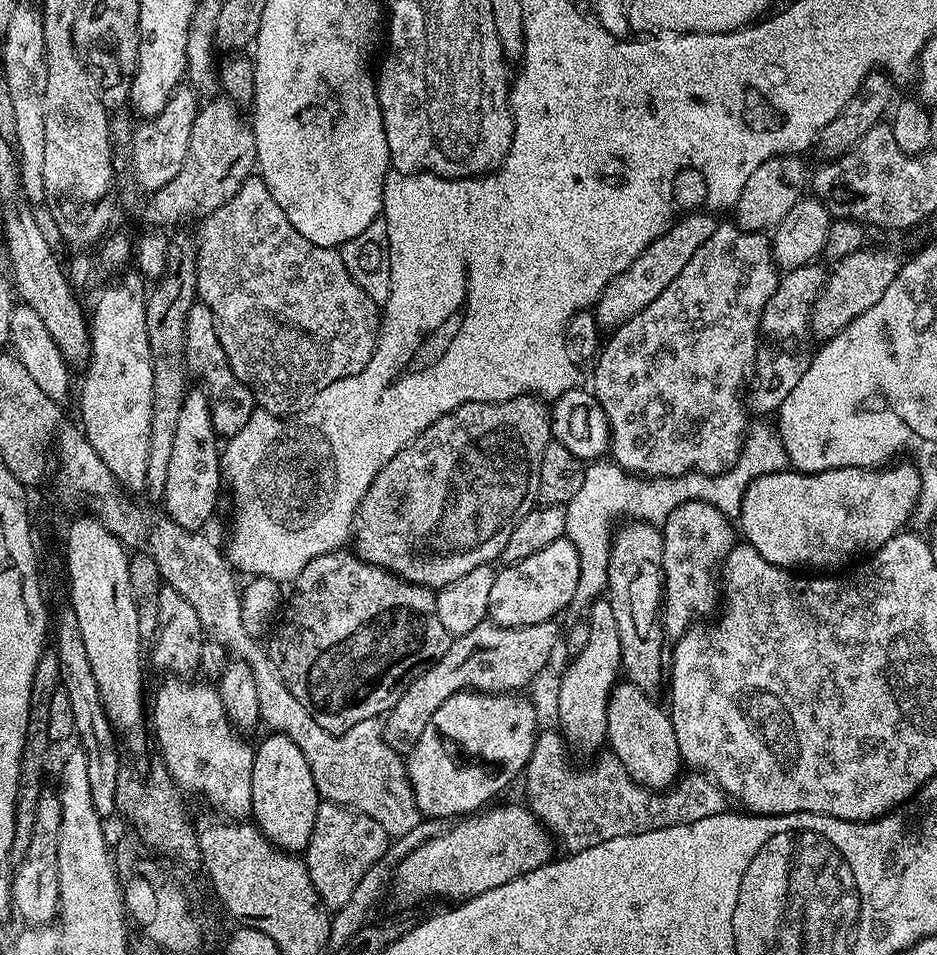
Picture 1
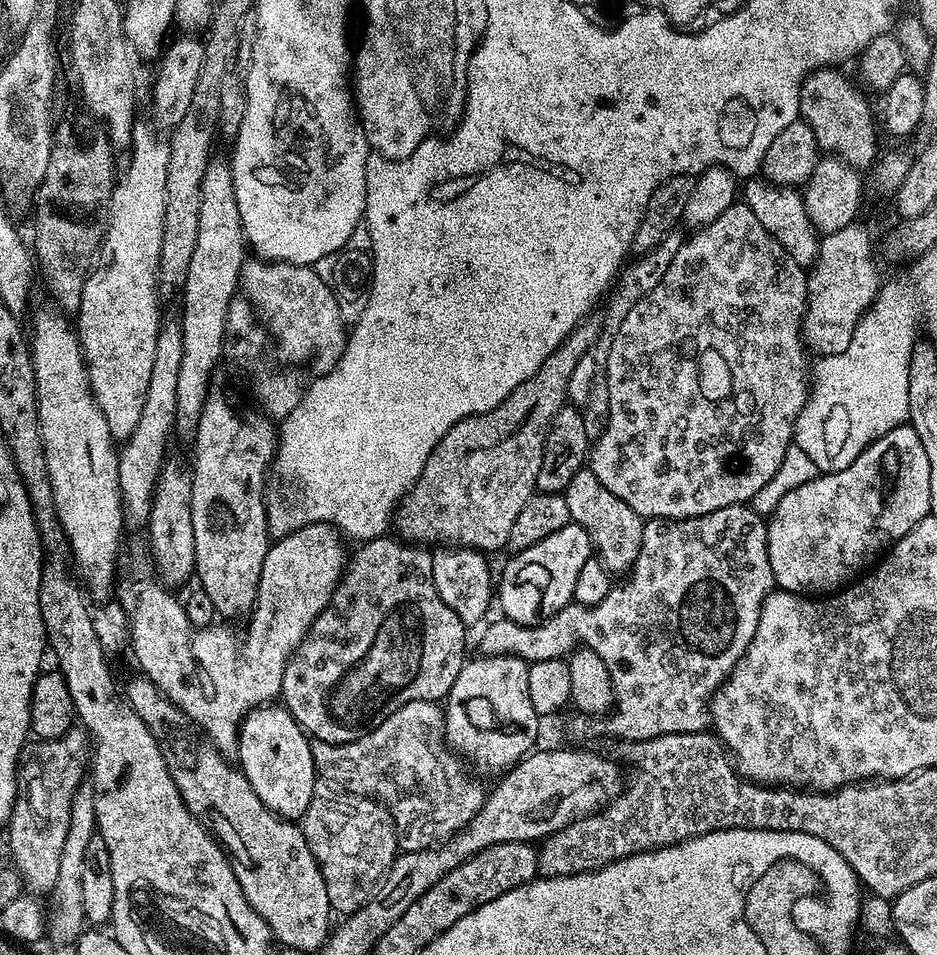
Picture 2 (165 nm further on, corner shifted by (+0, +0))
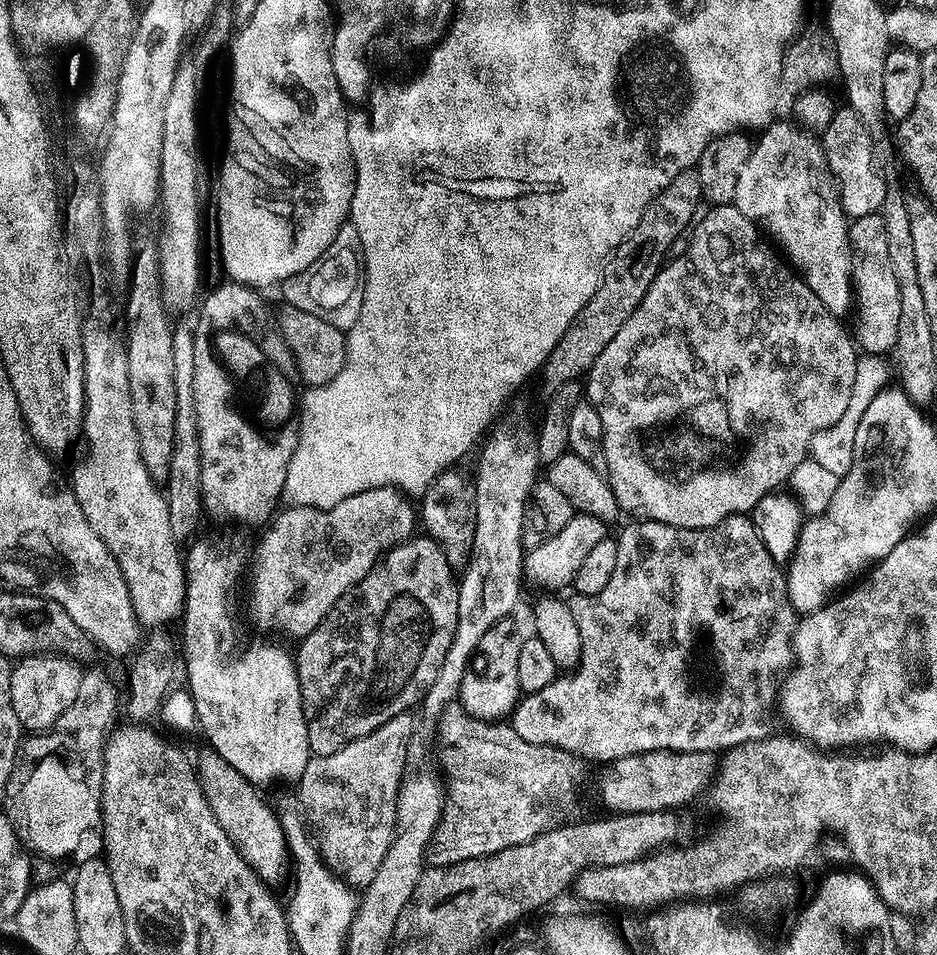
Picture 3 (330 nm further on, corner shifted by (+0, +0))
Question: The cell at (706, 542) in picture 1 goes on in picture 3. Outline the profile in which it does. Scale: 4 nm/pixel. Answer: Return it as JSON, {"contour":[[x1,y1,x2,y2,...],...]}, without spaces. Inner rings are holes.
{"contour":[[747,515,728,516,709,528,675,528,662,522,640,520,628,522,615,537,618,546,618,562,614,565,614,574,610,582,602,589,602,594,593,596,573,595,570,607,578,634,582,638,580,663,567,674,557,675,548,687,525,695,516,705,510,726,526,742,542,746,554,746,566,750,572,756,579,756,585,762,591,760,609,760,615,762,627,756,637,756,643,752,715,752,723,753,740,744,755,740,767,740,773,735,772,703,778,700,778,681,780,672,787,673,794,664,792,639,796,634,798,613,788,597,788,580,781,565,766,550,756,525],[780,676,780,677,779,677],[776,679,777,684,776,684],[640,688,640,696,632,696]]}

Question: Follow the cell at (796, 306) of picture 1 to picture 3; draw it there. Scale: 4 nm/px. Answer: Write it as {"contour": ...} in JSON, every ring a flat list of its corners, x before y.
{"contour":[[875,212,855,217,848,225,848,247,852,253,852,283,858,310,854,336,867,355,884,356,896,347,898,314,902,314,902,302,898,278,894,278,894,266,890,266,890,249,886,242,883,215]]}

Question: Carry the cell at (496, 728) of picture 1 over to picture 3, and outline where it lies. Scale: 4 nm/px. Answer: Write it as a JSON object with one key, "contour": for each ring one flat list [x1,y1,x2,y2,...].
{"contour":[[505,618,489,623,489,628,485,627,480,633,478,647,480,647,480,673,475,676,468,672,464,676,464,681,460,684,459,703,463,704,464,711,477,720,486,720,489,722,500,722,503,718,511,717,515,707,522,699,522,691,518,682,518,654,521,653,522,644,525,640,525,633,520,633,518,625,512,621,512,618]]}

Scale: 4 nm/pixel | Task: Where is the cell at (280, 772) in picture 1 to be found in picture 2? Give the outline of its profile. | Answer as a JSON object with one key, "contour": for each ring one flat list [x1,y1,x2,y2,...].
{"contour":[[255,708,244,717,244,723,240,726,239,760,238,768,250,782,254,794,262,798,264,805,275,816,296,822,306,814,318,777,310,737,287,708]]}

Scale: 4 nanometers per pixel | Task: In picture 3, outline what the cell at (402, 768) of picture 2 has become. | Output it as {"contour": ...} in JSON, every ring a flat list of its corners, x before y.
{"contour":[[453,702,453,704,445,706,444,713,440,716,440,724,438,723,438,740,440,744,442,742,448,747,448,753,444,756,444,768,448,771,449,778,452,779,452,786,450,782,450,811,440,821,440,825,436,829,436,833,432,838,431,847,427,853,427,861,431,865,438,868,445,868,458,862,466,862,474,858,489,856,512,846,526,844,543,835,545,832,549,832,565,823,566,818,564,818,564,815,567,814,568,807,575,802,576,795,580,792,580,783,584,780,584,768,586,768,586,764,579,756,572,756,566,750,555,748,554,746,542,746,534,742,526,742,526,738,519,736,511,726,493,726,489,721,477,720,475,717,471,717,468,712,465,712,463,704,459,702]]}

